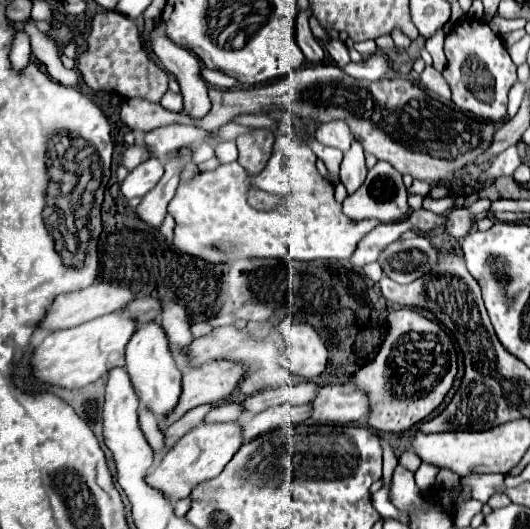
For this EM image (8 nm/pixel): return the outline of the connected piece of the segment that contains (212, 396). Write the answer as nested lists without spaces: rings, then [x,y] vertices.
[[[218,360],[214,364],[204,364],[204,368],[196,368],[194,372],[186,372],[182,376],[180,400],[174,410],[160,420],[160,428],[170,426],[194,406],[212,404],[228,398],[242,380],[244,370],[246,368],[240,362]]]

